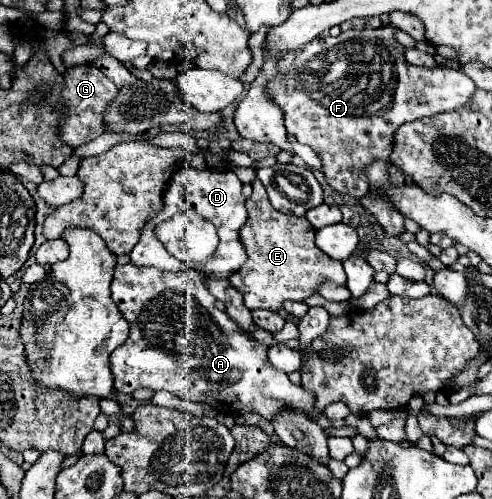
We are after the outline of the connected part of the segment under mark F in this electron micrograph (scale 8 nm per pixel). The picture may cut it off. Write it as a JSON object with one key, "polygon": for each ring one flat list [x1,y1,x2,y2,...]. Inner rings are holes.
{"polygon":[[383,25,379,29,351,29,339,37,317,37,307,43,303,49,281,51,277,59,277,79,271,79,265,85,267,97,281,107,285,117,285,127,289,135,295,135,299,143,309,145,321,159,321,171,329,187,341,195,365,197,369,191,369,181,363,175,365,167,373,159,389,159,393,149,393,131,401,123,437,115,441,111,463,109,469,105,469,99,475,91,473,81,453,69,445,67,415,67,405,59,405,47,393,37,395,27]]}

